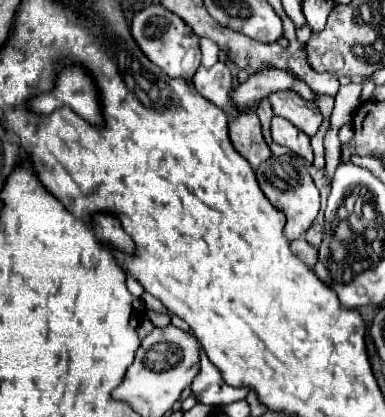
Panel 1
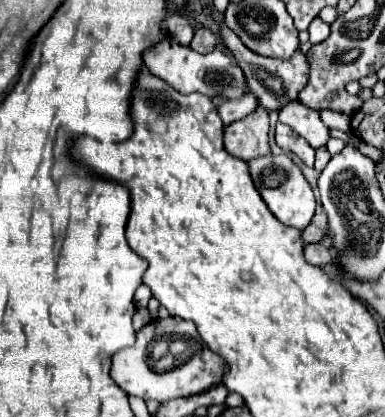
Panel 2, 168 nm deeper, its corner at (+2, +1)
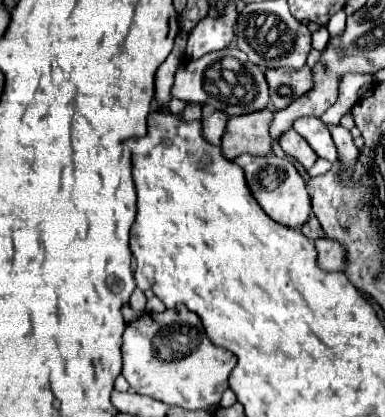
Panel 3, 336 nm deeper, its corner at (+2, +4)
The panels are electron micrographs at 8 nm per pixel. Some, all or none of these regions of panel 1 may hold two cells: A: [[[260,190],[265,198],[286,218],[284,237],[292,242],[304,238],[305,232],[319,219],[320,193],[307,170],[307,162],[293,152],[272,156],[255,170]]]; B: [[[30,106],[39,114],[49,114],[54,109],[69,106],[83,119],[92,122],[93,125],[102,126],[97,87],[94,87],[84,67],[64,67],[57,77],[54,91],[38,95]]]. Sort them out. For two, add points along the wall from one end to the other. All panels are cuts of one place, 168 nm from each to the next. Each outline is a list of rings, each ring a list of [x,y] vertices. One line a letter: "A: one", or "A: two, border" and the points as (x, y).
A: one
B: one

